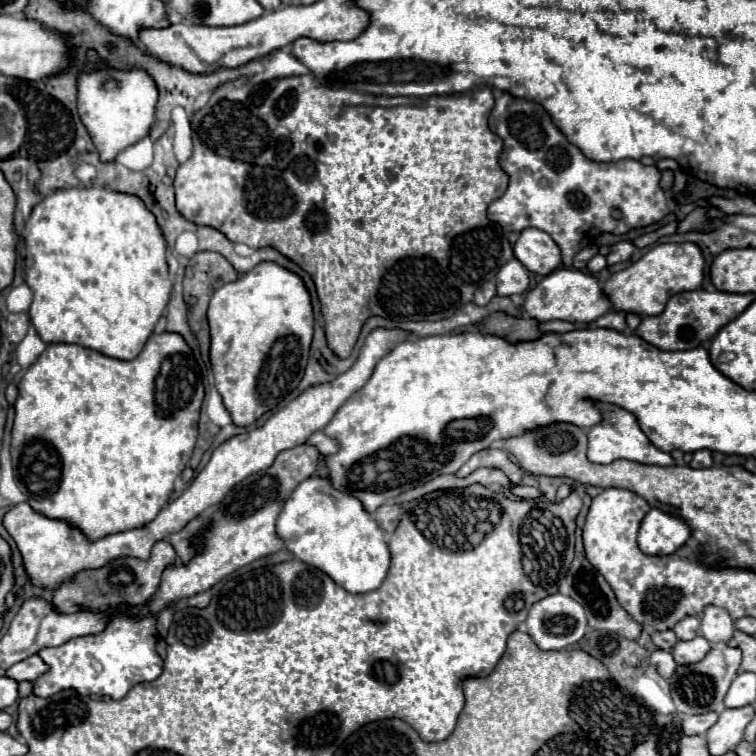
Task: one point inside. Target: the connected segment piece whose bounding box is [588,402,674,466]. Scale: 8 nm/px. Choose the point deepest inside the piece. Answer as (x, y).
(617, 435)

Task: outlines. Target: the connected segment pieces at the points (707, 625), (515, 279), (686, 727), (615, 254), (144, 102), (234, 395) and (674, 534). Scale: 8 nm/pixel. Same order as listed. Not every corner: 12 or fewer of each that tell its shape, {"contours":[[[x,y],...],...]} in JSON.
{"contours":[[[706,606],[700,634],[708,642],[728,642],[734,632],[730,614]],[[516,258],[496,274],[500,296],[524,294],[528,270]],[[716,712],[684,716],[682,730],[688,736],[706,734]],[[628,240],[610,248],[608,264],[630,260],[634,248]],[[146,70],[120,80],[78,74],[78,116],[102,162],[142,140],[158,86]],[[260,262],[208,308],[210,362],[248,426],[302,380],[312,300]],[[652,508],[638,530],[644,554],[666,556],[690,538],[688,524]]]}

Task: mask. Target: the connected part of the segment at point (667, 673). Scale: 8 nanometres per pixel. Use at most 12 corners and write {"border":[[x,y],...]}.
{"border":[[654,650],[650,664],[662,678],[670,678],[676,670],[672,654]]}

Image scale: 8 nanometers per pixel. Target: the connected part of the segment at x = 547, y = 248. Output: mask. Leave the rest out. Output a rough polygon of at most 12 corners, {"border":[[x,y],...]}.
{"border":[[520,232],[514,256],[534,274],[560,268],[562,256],[550,234]]}

